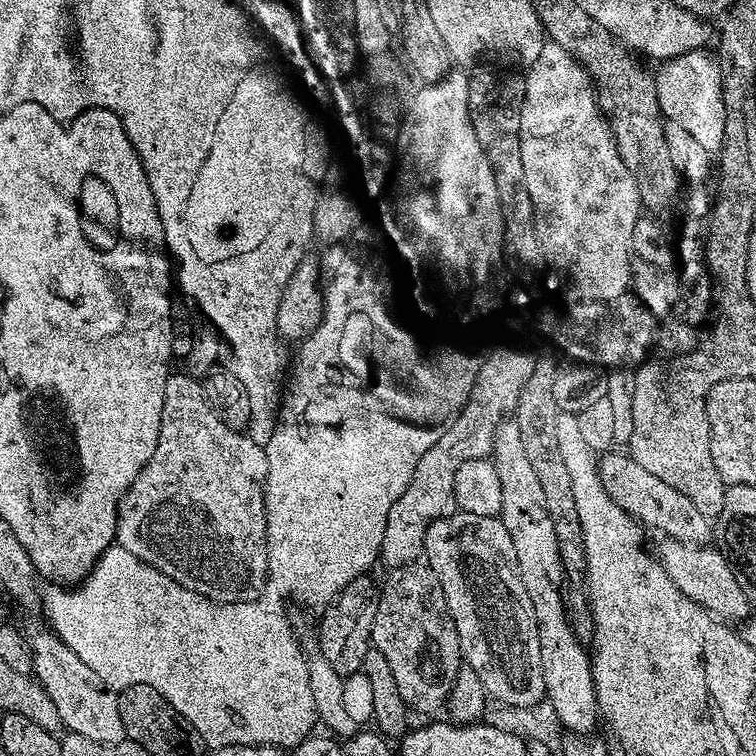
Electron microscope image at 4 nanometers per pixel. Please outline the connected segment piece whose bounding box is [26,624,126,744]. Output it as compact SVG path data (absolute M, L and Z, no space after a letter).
M32 624L26 628L28 649L32 651L32 671L35 679L50 694L54 706L58 706L60 723L69 733L90 738L99 744L121 744L126 739L124 723L120 713L120 701L117 693L60 641L60 637L51 627L43 628L40 624Z

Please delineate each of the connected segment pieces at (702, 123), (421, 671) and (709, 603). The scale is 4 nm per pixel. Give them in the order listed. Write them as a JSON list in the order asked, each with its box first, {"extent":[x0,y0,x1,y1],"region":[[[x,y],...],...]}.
[{"extent":[654,50,724,154],"region":[[[708,50],[687,52],[665,60],[659,65],[660,73],[654,79],[658,90],[660,109],[667,119],[678,122],[710,154],[719,153],[724,144],[724,103],[722,102],[722,78],[720,61]]]},{"extent":[372,562,462,713],"region":[[[424,562],[404,564],[400,568],[391,569],[387,574],[388,581],[382,584],[378,592],[380,601],[374,614],[372,647],[386,654],[386,662],[390,662],[398,694],[402,694],[413,713],[436,712],[439,708],[441,711],[447,705],[456,675],[462,667],[458,630],[446,604],[446,594],[442,594],[442,582],[438,582],[438,574],[434,574],[434,570],[430,570]]]},{"extent":[658,539,748,622],"region":[[[665,539],[663,543],[660,552],[658,551],[658,559],[673,582],[682,590],[682,594],[686,594],[686,598],[698,602],[713,616],[725,622],[743,622],[748,619],[748,599],[744,597],[742,586],[738,586],[738,578],[719,547],[683,544],[670,539]]]}]

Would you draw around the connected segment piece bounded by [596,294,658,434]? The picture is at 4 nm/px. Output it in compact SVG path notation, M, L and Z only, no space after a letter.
M625 294L611 301L610 315L599 325L599 328L600 333L596 336L596 352L600 355L598 364L608 378L607 398L610 400L611 409L614 410L617 433L627 434L632 431L636 370L649 359L648 347L650 349L653 347L658 331L658 320L650 314L650 310L635 294Z

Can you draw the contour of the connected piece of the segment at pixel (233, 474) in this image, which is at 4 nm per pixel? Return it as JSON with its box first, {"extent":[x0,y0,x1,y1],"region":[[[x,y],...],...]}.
{"extent":[115,374,268,604],"region":[[[187,374],[169,375],[164,391],[164,409],[162,410],[162,426],[158,434],[158,446],[131,488],[124,493],[124,499],[120,501],[120,518],[116,522],[115,543],[130,550],[134,558],[162,570],[162,574],[186,586],[186,590],[194,590],[216,604],[237,604],[254,600],[264,591],[264,583],[268,581],[268,535],[266,534],[266,502],[264,501],[267,477],[268,456],[264,453],[264,448],[258,446],[258,442],[251,440],[244,432],[236,432],[230,426],[226,426],[222,418],[218,418],[218,414],[206,398],[203,383],[197,377]]]}

